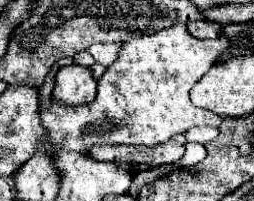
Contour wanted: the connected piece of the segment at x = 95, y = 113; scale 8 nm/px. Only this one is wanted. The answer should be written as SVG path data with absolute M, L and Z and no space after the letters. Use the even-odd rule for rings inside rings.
M186 23L124 41L116 63L100 77L98 97L92 103L80 107L50 103L48 109L40 109L40 119L48 133L44 143L88 155L94 145L158 145L196 125L218 127L222 117L194 107L190 89L218 63L228 47L230 39L226 35L198 39L188 33Z

